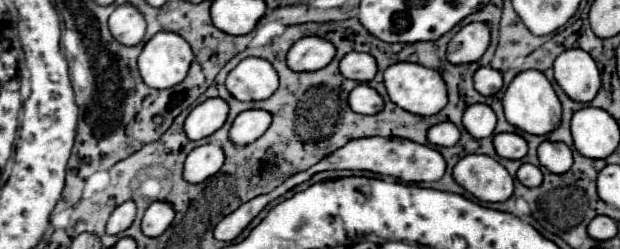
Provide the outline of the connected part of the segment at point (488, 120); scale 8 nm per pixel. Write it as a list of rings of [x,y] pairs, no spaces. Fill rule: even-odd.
[[[475,103],[471,107],[467,107],[465,115],[463,115],[463,127],[475,137],[475,139],[483,139],[493,135],[497,125],[497,115],[495,111],[485,105],[485,103]]]

